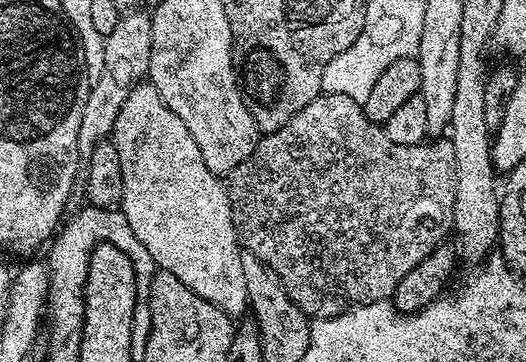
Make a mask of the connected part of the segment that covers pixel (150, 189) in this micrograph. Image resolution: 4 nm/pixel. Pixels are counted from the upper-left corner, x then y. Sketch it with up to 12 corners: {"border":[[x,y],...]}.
{"border":[[150,81],[109,141],[152,263],[248,313],[227,187]]}

